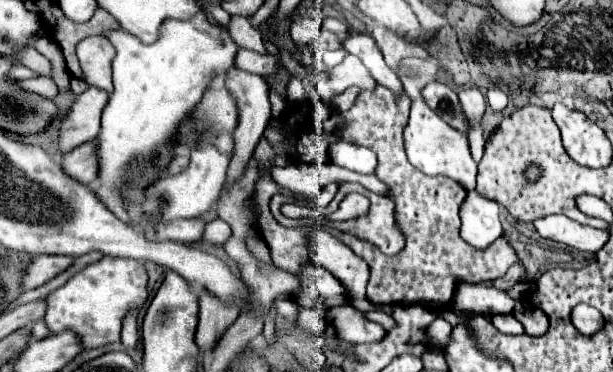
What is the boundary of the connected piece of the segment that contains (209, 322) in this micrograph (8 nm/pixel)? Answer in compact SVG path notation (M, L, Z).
M210 292L200 294L200 322L196 330L196 344L200 352L212 350L222 334L234 324L240 310L228 304L220 304L218 298L214 298Z

